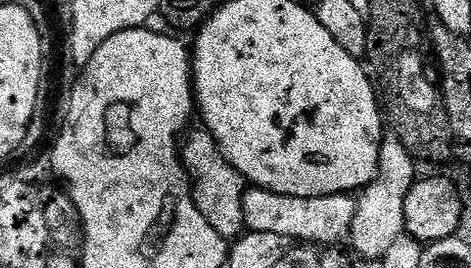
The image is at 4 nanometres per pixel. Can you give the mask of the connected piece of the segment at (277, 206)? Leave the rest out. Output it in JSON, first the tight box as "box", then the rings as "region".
{"box":[244,186,357,245],"region":[[[251,186],[244,197],[246,231],[278,233],[306,245],[334,245],[349,236],[357,203],[357,198],[350,193],[328,197],[284,197],[262,187]]]}

